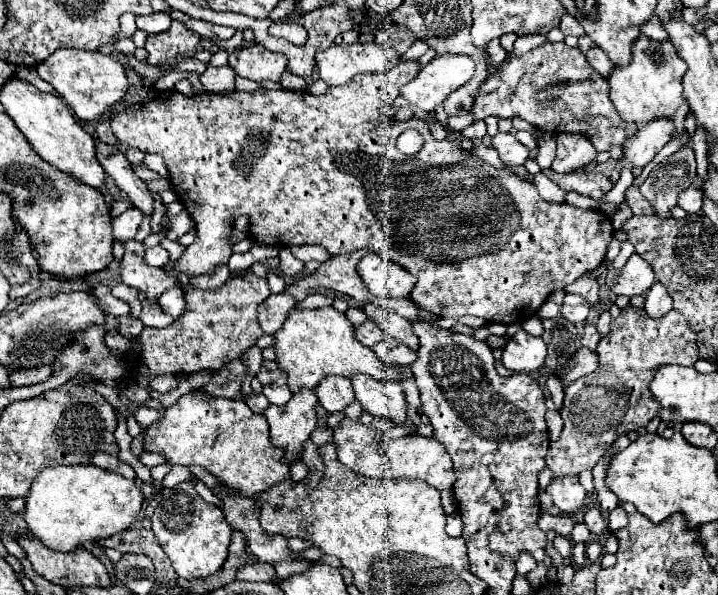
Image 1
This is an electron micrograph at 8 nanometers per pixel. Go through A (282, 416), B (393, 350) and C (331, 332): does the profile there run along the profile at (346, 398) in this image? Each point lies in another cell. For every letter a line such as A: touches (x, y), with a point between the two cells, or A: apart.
A: touches (316, 395)
B: apart
C: touches (329, 375)

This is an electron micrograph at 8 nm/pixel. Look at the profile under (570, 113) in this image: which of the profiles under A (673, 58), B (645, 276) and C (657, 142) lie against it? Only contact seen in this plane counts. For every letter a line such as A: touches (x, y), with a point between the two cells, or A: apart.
A: touches (615, 107)
B: apart
C: touches (630, 136)

